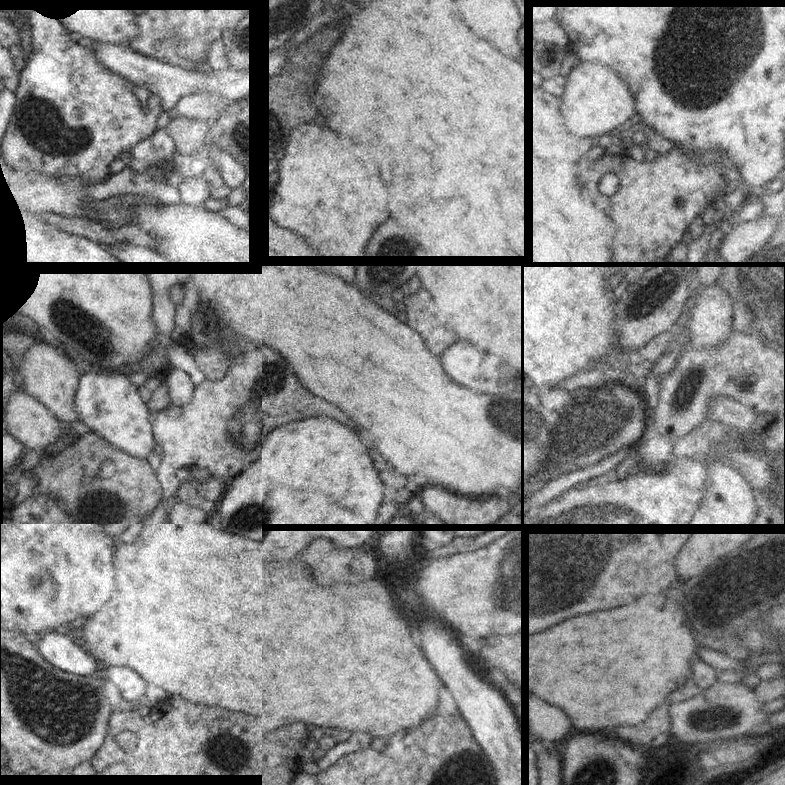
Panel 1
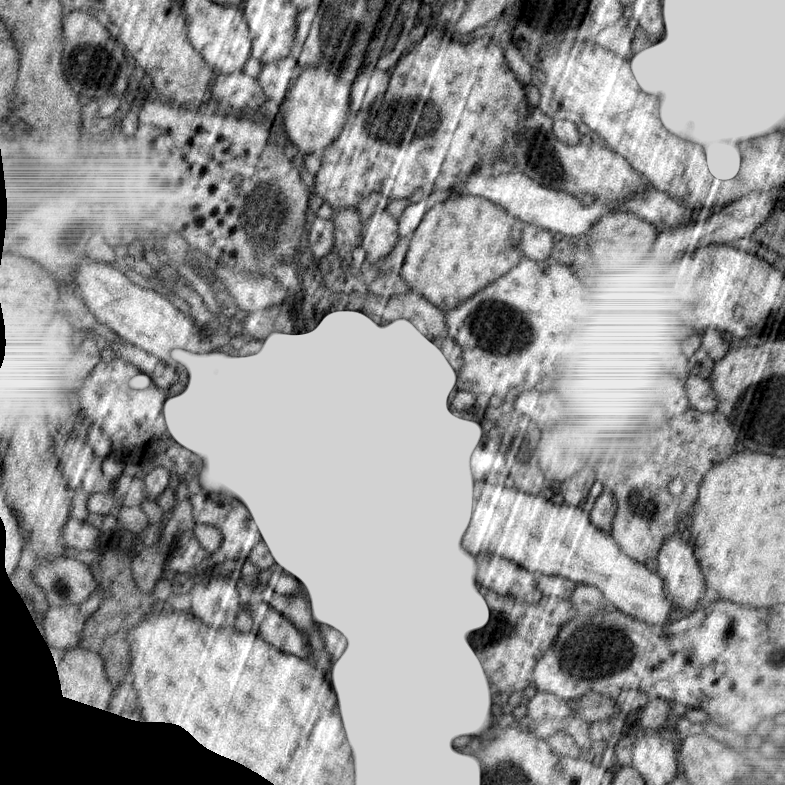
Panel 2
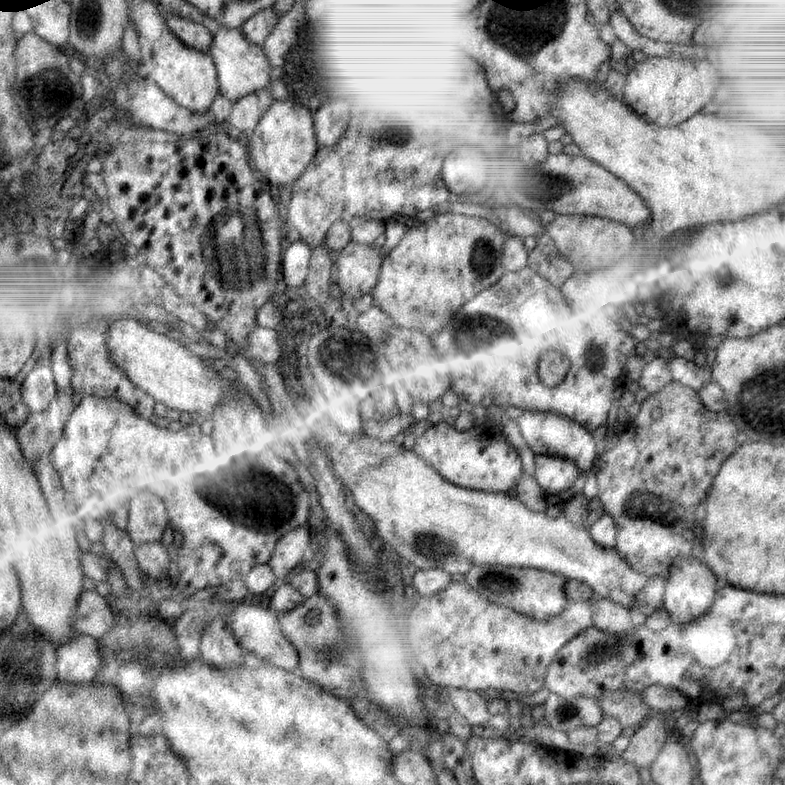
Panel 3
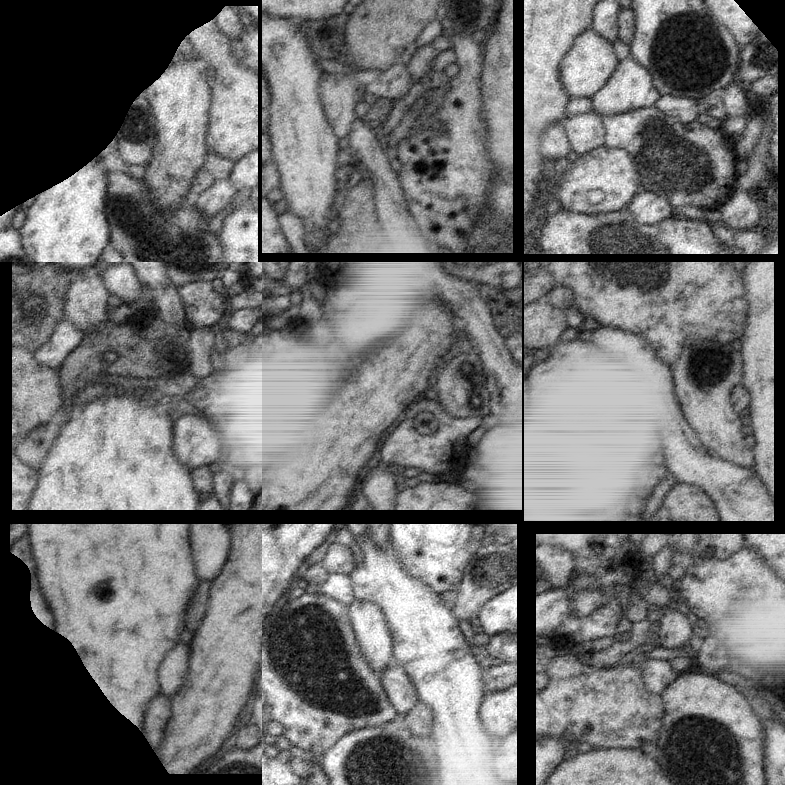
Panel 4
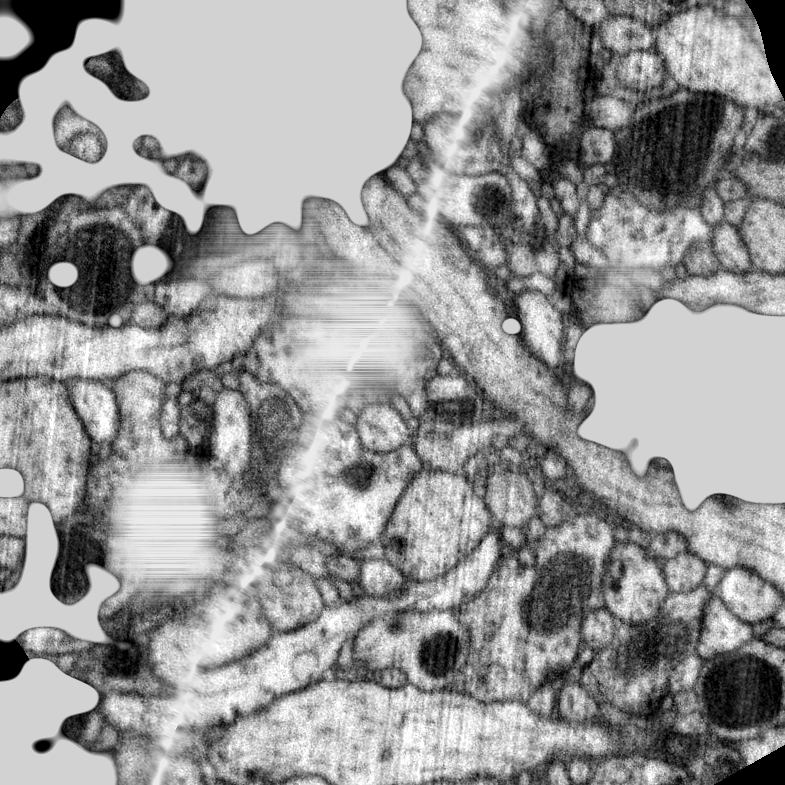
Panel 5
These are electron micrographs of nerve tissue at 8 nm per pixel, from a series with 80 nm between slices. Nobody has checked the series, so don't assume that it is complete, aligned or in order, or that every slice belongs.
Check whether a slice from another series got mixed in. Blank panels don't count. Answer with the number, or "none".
1

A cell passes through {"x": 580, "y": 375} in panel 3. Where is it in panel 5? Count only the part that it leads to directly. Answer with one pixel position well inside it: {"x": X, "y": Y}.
{"x": 342, "y": 493}

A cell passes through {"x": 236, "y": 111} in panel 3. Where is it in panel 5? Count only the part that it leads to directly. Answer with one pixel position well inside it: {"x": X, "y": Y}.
{"x": 684, "y": 572}

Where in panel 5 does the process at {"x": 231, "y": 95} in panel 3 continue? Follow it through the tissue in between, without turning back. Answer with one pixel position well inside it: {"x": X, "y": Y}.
{"x": 722, "y": 631}

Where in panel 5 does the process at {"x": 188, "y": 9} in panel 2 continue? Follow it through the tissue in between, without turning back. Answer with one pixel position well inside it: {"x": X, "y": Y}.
{"x": 750, "y": 597}

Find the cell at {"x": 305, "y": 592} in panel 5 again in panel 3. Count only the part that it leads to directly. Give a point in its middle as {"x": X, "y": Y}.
{"x": 589, "y": 243}

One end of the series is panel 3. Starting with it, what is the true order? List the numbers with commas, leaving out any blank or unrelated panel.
3, 2, 4, 5

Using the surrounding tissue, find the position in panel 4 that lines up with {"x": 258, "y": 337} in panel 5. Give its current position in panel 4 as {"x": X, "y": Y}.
{"x": 421, "y": 597}

